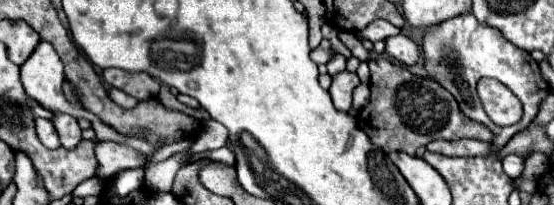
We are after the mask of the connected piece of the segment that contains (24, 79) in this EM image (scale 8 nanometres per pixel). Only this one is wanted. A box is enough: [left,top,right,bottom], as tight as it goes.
[21,41,163,156]

